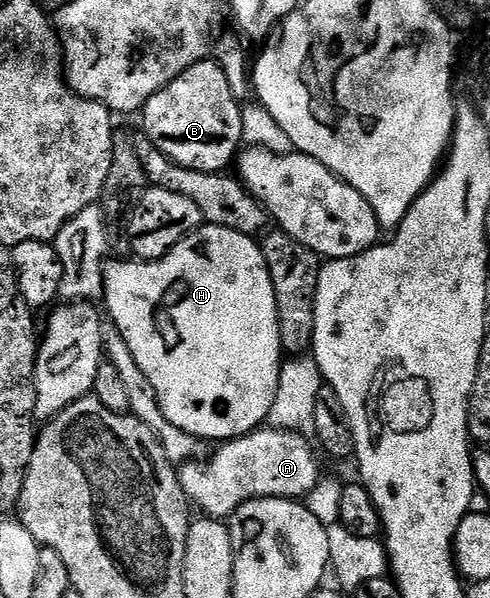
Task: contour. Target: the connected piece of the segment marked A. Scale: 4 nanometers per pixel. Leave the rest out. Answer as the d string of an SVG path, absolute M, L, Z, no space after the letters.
M262 426L247 436L222 443L218 447L221 449L206 464L186 462L180 465L181 485L190 501L196 507L198 504L209 518L232 517L240 504L261 500L265 496L279 496L282 500L308 497L323 473L317 465L318 453L314 445L305 440L308 439L300 432Z

